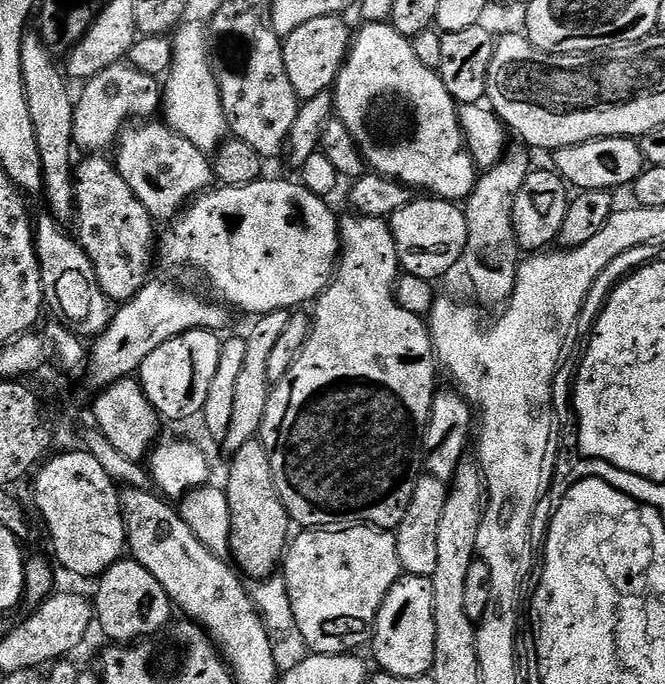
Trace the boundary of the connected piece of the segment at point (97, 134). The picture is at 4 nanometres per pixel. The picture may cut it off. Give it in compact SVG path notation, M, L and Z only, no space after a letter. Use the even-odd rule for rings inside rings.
M121 62L83 81L84 88L74 100L73 145L84 154L100 154L117 143L120 132L137 118L152 118L162 108L162 88L157 77ZM109 147L109 148L108 148ZM108 148L108 149L104 149Z

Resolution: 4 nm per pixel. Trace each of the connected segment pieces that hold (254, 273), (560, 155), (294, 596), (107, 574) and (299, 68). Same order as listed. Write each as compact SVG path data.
M261 178L237 188L231 186L213 187L211 190L197 196L187 208L183 209L175 221L167 225L168 233L165 236L163 233L162 236L164 252L168 255L170 263L185 264L188 268L197 268L208 279L209 286L221 296L217 297L225 305L231 306L233 309L235 309L234 307L241 308L244 312L252 312L251 315L253 317L264 316L266 313L273 312L274 310L296 310L301 306L311 305L316 297L332 283L342 247L340 243L340 220L338 216L332 213L332 208L328 205L329 201L325 197L318 194L310 194L310 190L306 190L304 185L299 182L291 184L288 180L268 179Z
M627 136L598 138L574 146L557 148L551 153L551 167L563 178L564 183L576 190L627 189L643 174L646 161L639 143Z
M367 526L297 533L291 537L282 561L282 579L290 598L295 631L300 631L307 651L317 656L355 653L360 650L356 648L371 641L378 610L390 586L402 575L395 535Z
M121 558L114 566L107 568L95 581L95 584L94 620L98 628L101 628L112 639L109 641L123 646L141 638L151 638L163 633L173 623L174 605L172 599L168 597L166 590L162 590L162 582L158 582L158 578L154 578L154 574L150 574L150 570L146 570L146 566L142 566L138 561L131 558Z
M340 14L310 18L310 22L302 22L298 30L283 37L286 78L290 78L290 86L294 86L294 94L302 102L318 98L318 94L329 91L335 85L354 35L344 18Z

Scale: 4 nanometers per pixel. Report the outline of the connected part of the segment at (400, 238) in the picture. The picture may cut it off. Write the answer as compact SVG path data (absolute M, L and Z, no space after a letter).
M413 198L392 215L390 223L400 266L407 275L436 282L443 272L463 261L468 231L464 210L459 203L439 198Z

